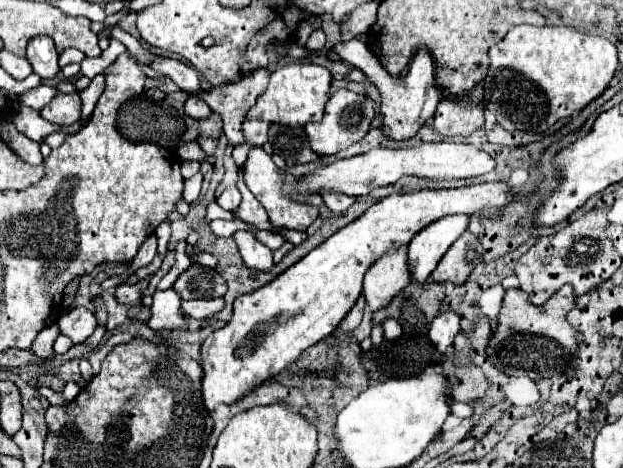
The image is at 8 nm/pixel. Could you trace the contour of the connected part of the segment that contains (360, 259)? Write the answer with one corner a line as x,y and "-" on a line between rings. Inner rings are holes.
503,182
497,184
473,184
463,188
443,188
443,190
409,190
401,194
393,194
383,198
381,202
373,204
365,216
359,220
347,224
337,234
327,238
321,246
311,250
307,256
303,256
297,264
287,268
281,276
277,276
271,284
251,292
243,294
235,300
233,318
229,324
225,324
221,330
215,330
207,336
207,340
201,346
201,366
203,366
203,378
201,378
201,392
203,392
203,404
209,414
215,412
217,404
233,404
265,384
269,378
277,376
281,370
291,366
309,346
317,344
319,340
327,338
339,322
347,316
347,312
357,302
361,290
363,290
363,276
367,268
387,250
397,248
401,244
409,244
411,238
423,230
427,224
439,220
447,214
479,214
479,216
495,216
501,212
501,208
511,200
511,188

